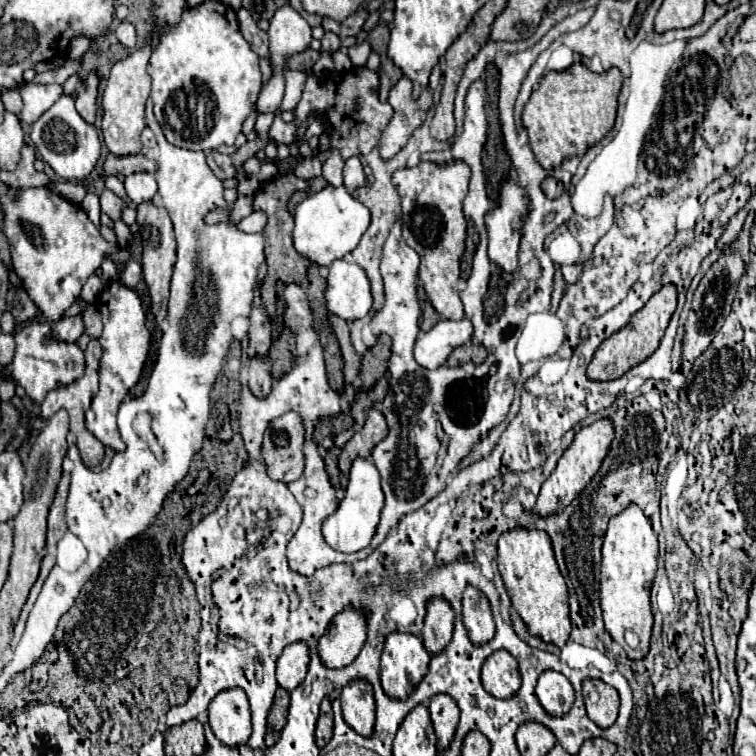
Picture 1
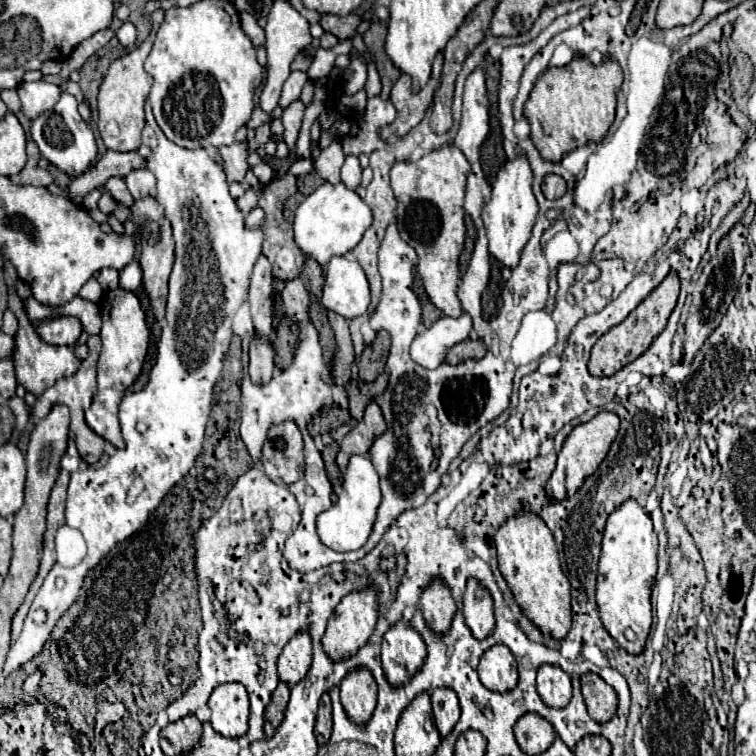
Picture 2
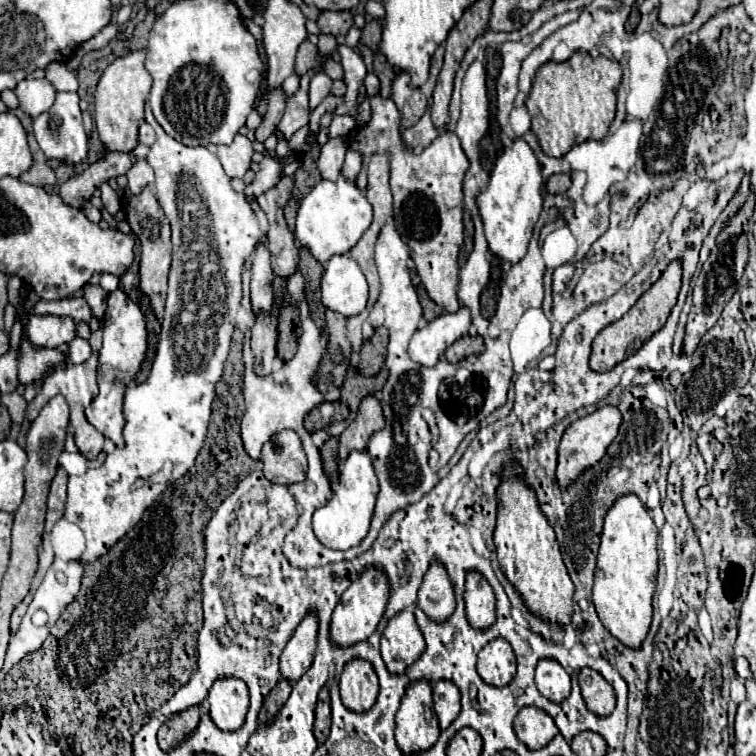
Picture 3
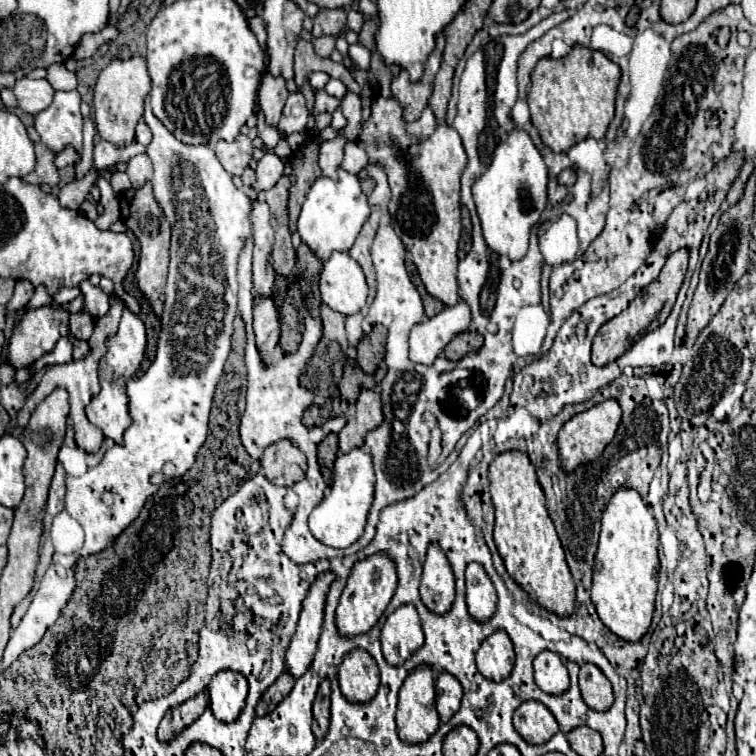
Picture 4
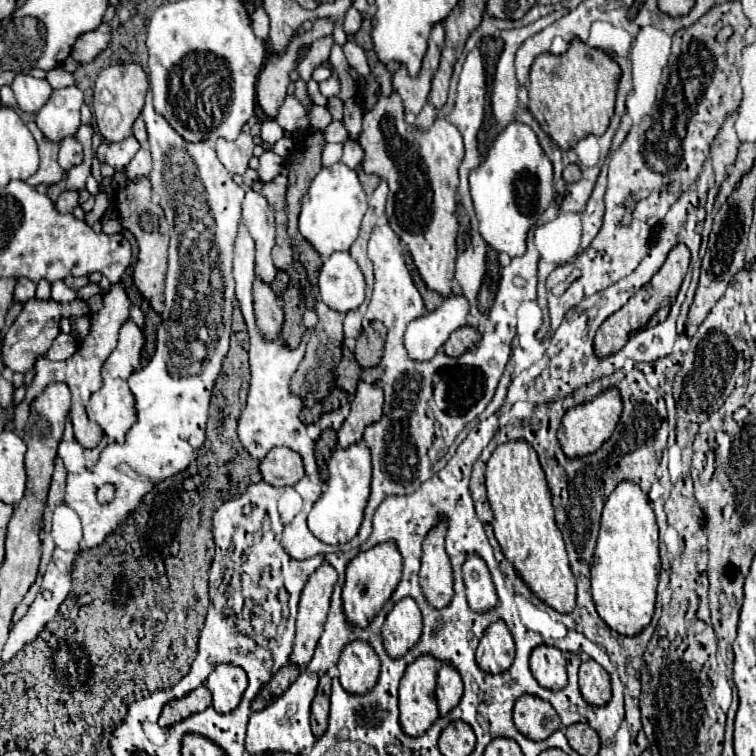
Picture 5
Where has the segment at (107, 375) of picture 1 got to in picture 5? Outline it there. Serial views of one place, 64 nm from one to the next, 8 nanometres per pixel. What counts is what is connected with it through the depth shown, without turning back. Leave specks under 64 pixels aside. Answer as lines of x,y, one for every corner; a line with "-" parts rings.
126,320
120,328
120,340
118,340
118,346
114,348
114,352
108,356
108,360
104,362
102,366
102,380
104,380
104,386
92,394
88,406
86,406
86,412
88,412
88,418
92,422
96,422
102,432
106,436
110,436
112,440
116,440
118,444
124,442
124,434
130,430
130,426
136,422
136,412
134,412
134,398
132,398
132,392
128,388
128,376
140,366
140,352
142,352
142,346
144,346
144,334
142,330
136,326
134,320

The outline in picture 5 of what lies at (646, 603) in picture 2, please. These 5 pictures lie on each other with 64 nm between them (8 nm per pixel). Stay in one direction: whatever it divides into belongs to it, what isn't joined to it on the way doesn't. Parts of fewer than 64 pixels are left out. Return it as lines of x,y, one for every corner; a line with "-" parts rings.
620,482
614,492
608,496
602,512
600,536
594,550
592,560
592,598
600,618
622,636
640,634
652,620
656,586
660,574
660,558
658,558
658,526
654,518
654,510
650,506
648,496
634,482

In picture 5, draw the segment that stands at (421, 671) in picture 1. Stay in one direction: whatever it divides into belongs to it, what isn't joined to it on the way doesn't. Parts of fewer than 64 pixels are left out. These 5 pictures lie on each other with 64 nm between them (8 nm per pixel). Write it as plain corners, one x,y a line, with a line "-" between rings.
404,598
386,616
382,642
390,658
402,658
422,636
422,614
412,598

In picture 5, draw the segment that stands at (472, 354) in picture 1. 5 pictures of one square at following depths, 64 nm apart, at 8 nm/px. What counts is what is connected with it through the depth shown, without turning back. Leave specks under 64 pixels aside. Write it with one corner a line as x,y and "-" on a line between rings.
464,326
464,328
460,328
460,330
456,330
456,332
450,334
448,342
444,344
444,352
446,352
448,356
452,356
452,358
458,358
458,356
462,356
466,350
478,346
480,340
482,340
482,334
480,334
476,328

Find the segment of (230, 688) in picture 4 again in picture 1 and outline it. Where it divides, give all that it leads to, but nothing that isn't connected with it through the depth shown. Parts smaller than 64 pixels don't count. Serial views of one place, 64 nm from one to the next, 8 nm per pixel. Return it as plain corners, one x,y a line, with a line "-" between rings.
226,690
224,694
218,694
208,710
210,710
210,728
222,744
230,748
248,744
252,726
250,726
250,706
244,690

